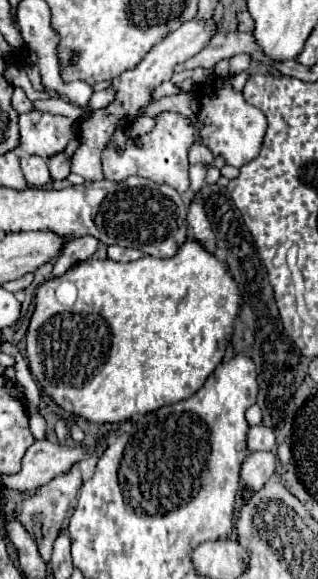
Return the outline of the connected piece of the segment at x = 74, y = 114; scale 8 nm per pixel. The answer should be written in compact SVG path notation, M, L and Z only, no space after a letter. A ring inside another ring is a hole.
M58 97L49 98L47 100L37 100L36 102L33 102L33 106L35 110L40 112L63 115L74 120L79 119L83 111L80 106L74 106Z

